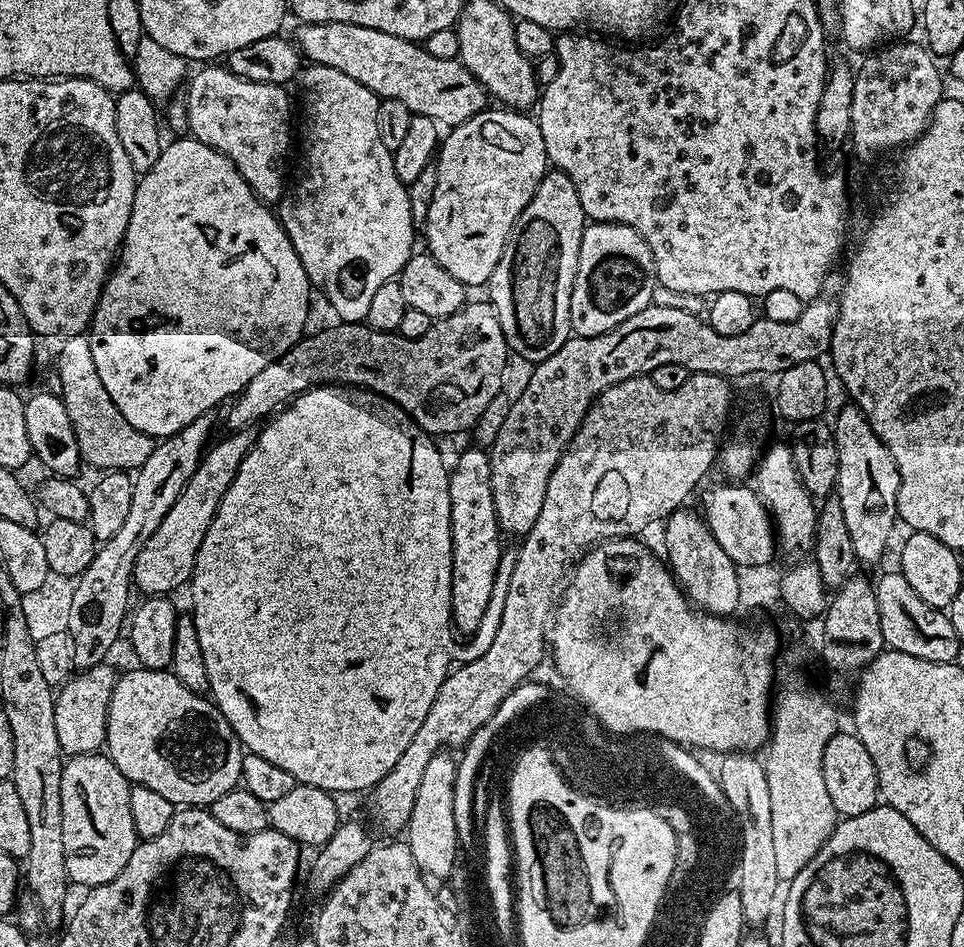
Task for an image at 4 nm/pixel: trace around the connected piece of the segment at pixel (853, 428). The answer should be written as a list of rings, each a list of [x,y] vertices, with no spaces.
[[[851,402],[845,405],[832,424],[838,450],[838,478],[834,496],[842,506],[846,531],[854,544],[857,561],[861,565],[876,564],[880,559],[885,559],[887,535],[891,527],[898,523],[896,499],[900,475],[888,447],[881,442],[878,434],[874,434],[866,414],[862,414],[862,410]]]

